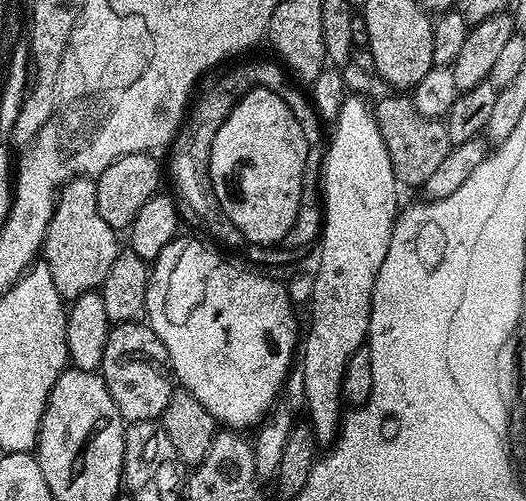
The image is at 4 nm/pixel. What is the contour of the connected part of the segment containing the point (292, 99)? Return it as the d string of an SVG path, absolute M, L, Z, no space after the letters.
M278 61L274 63L246 63L243 67L238 67L235 71L226 71L219 79L214 79L206 88L201 88L202 96L193 100L184 122L190 127L210 127L210 129L220 129L232 111L238 104L238 99L249 93L253 87L266 87L272 93L276 93L292 109L296 121L300 121L300 129L307 133L314 133L324 127L323 120L319 119L314 112L314 104L310 102L307 92L290 84L291 76L284 70L283 64Z

